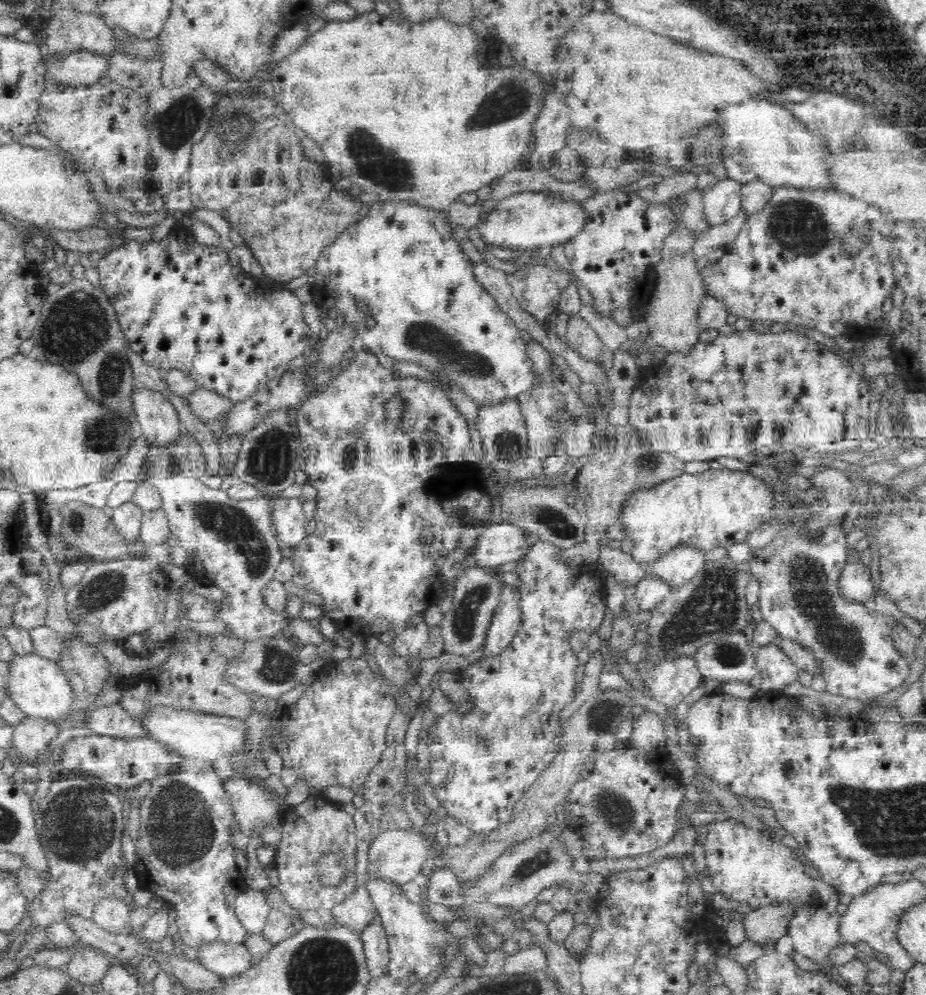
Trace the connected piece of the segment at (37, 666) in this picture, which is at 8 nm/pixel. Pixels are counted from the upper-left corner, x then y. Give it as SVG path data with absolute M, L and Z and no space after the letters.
M38 654L17 655L10 664L8 698L14 700L27 717L42 718L49 723L64 723L76 712L75 689L72 687L71 677L63 672L60 664L44 659Z

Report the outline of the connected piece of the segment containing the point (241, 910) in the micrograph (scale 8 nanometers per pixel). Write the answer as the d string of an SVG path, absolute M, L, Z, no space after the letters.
M247 889L239 893L234 908L237 919L242 923L247 935L258 935L263 933L273 906L264 893Z

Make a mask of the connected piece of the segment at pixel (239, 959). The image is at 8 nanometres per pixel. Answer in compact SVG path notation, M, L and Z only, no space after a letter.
M212 943L202 946L192 955L208 970L222 978L229 979L252 968L254 957L248 947L242 944Z

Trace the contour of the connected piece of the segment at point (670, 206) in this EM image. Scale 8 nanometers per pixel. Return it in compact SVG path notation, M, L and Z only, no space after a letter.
M621 188L606 190L593 198L582 202L589 214L586 227L580 235L564 244L565 256L571 266L574 280L578 282L587 299L591 300L592 309L602 317L611 317L612 312L630 308L632 298L632 276L650 276L650 288L655 285L655 266L663 255L663 247L667 239L678 229L681 222L679 212L675 210L678 196L674 202L665 204L650 204L638 196L636 189L624 192Z

